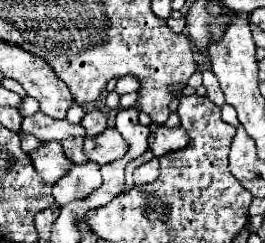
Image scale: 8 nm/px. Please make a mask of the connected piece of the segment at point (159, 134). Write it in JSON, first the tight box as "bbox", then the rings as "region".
{"bbox":[148,127,188,157],"region":[[[156,127],[148,137],[148,147],[154,153],[154,157],[162,157],[164,153],[178,151],[184,145],[188,145],[188,133],[182,127],[176,129]]]}

